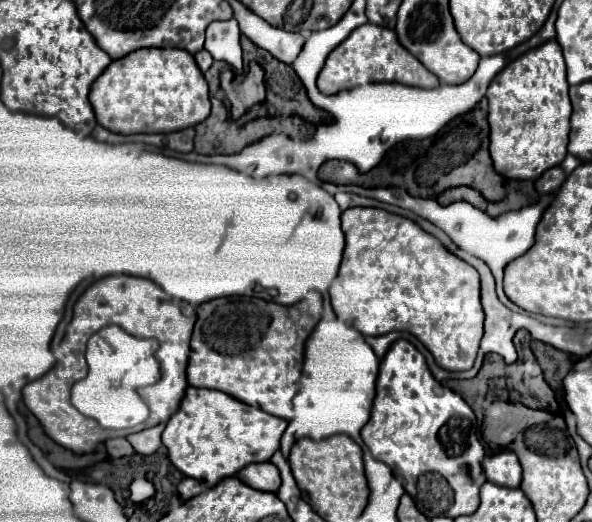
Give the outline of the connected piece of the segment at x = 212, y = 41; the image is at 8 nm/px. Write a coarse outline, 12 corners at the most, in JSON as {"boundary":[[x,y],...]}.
{"boundary":[[234,19],[214,21],[204,47],[214,59],[242,71],[240,29]]}

